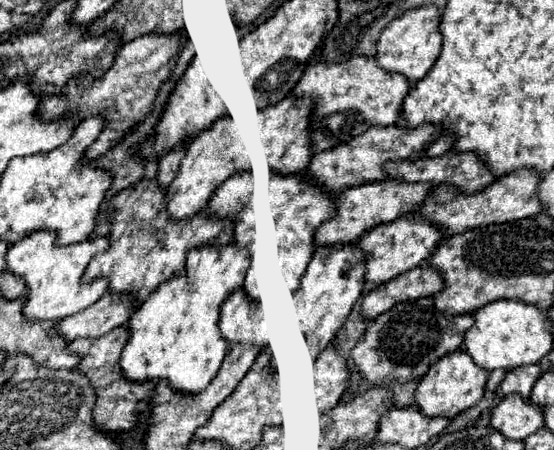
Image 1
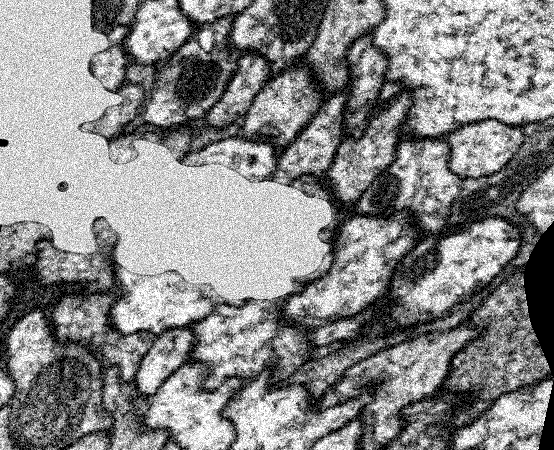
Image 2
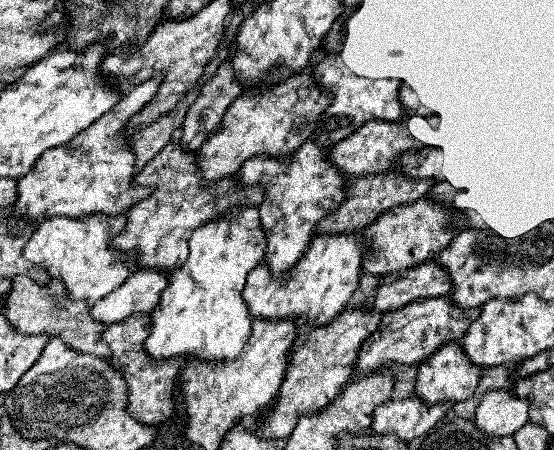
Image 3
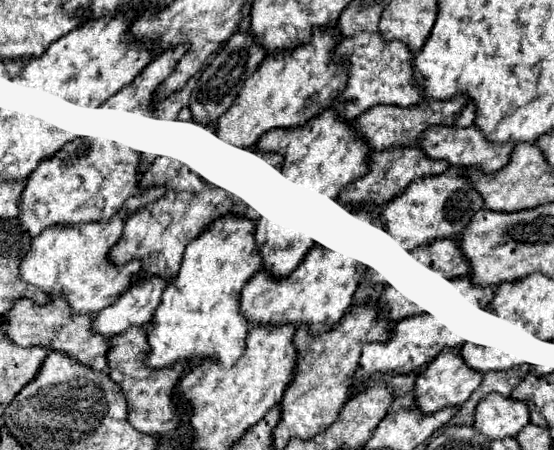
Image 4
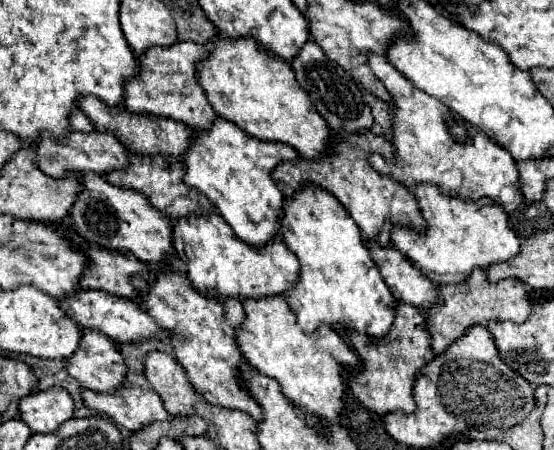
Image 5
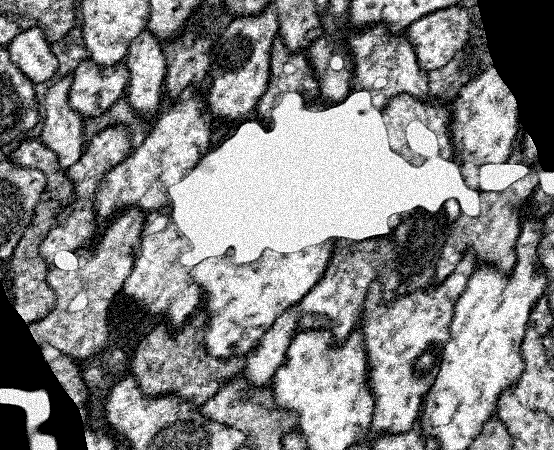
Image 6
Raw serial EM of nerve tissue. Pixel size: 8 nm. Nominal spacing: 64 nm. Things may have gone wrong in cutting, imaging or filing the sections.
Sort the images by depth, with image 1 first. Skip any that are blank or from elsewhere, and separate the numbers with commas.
1, 2, 3, 4, 5, 6

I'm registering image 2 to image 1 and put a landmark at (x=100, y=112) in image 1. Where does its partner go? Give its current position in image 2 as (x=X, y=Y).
(x=352, y=415)

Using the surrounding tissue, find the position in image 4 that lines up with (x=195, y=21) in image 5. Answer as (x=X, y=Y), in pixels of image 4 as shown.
(x=364, y=8)

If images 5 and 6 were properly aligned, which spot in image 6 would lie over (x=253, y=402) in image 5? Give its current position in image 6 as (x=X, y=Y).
(x=100, y=254)

